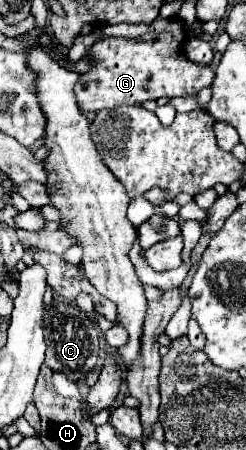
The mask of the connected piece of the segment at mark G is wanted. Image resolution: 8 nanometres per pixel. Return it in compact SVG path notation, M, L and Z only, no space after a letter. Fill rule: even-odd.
M157 17L143 37L103 37L97 41L85 53L85 57L93 59L93 67L79 75L75 83L79 109L97 113L117 105L141 105L147 99L195 95L203 87L209 87L215 71L209 65L197 65L185 57L183 43L187 35L187 27L179 17Z

